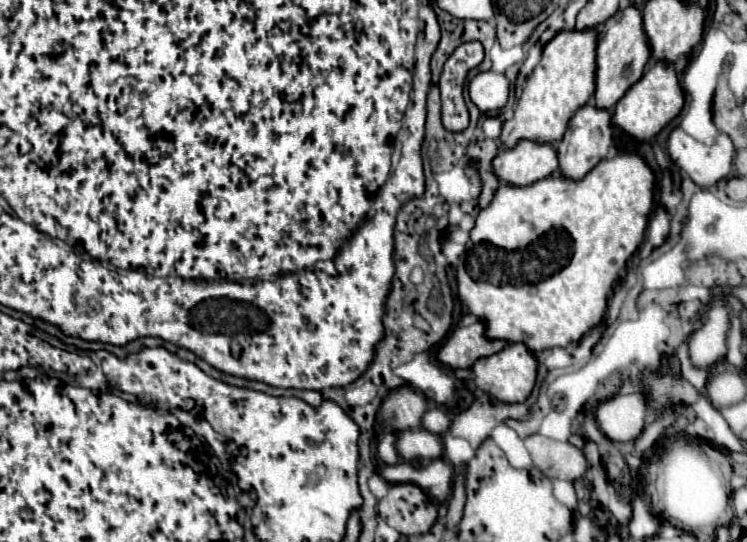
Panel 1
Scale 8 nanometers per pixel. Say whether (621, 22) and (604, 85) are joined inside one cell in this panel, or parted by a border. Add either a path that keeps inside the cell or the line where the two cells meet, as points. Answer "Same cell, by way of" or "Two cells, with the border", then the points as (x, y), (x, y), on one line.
Same cell, by way of (617, 50)

